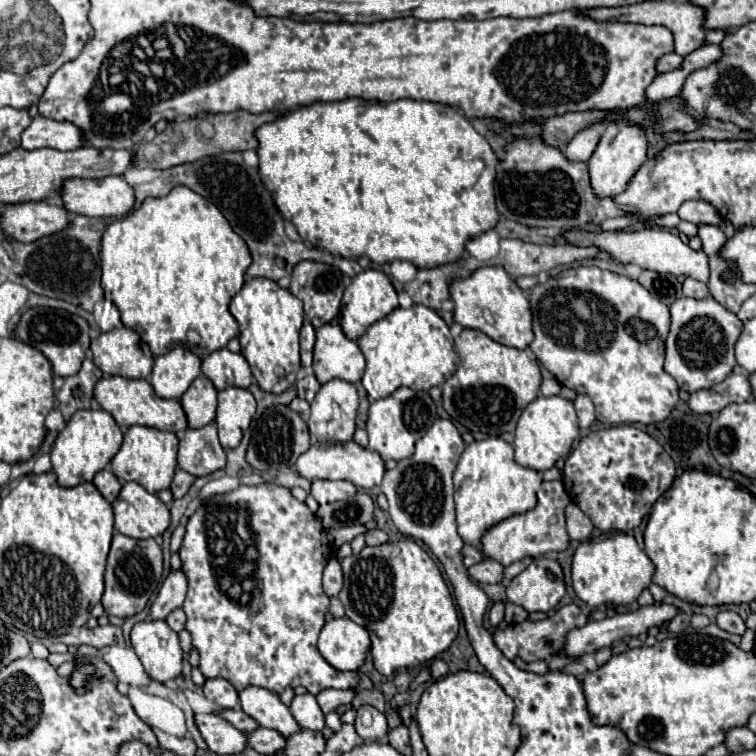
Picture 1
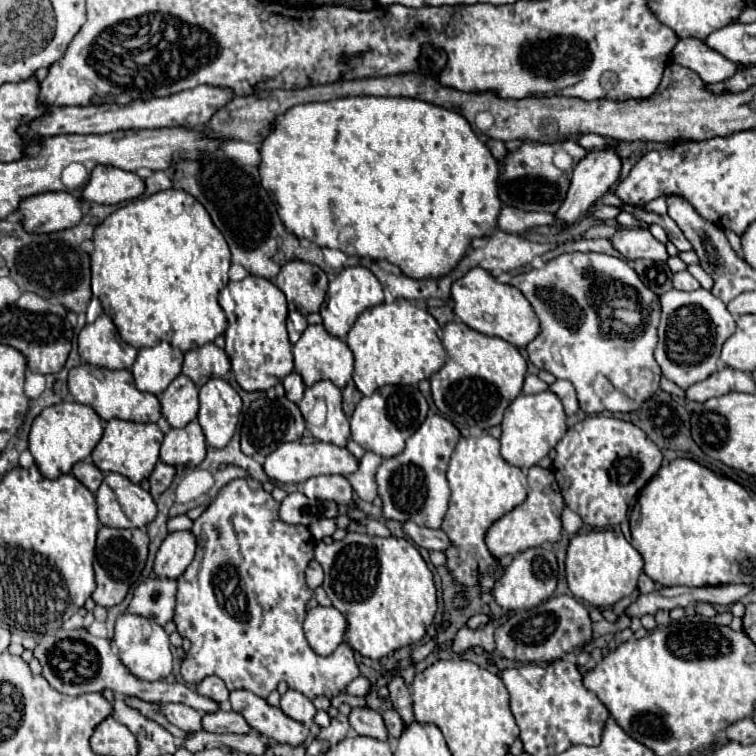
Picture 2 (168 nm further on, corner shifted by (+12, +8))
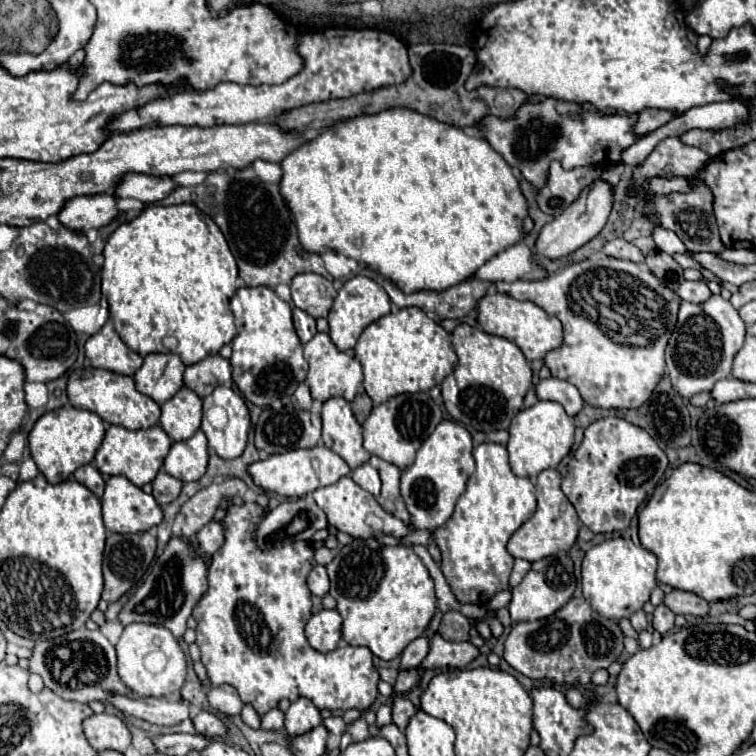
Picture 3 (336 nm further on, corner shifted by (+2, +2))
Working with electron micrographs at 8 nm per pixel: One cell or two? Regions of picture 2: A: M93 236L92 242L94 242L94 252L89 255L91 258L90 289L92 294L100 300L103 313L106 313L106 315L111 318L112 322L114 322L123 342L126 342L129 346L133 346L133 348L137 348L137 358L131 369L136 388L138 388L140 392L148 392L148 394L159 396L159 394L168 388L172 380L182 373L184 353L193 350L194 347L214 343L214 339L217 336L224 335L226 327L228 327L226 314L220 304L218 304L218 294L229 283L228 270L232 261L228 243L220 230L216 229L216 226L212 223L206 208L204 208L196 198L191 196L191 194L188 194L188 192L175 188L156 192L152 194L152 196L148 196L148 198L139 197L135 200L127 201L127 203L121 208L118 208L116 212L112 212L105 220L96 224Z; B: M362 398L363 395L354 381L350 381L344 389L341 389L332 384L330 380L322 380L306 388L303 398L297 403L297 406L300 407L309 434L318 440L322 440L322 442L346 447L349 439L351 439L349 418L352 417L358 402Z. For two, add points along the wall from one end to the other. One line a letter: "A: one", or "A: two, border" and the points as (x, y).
A: two, border (137, 349), (139, 347), (148, 347), (162, 339), (167, 339), (183, 353)
B: two, border (341, 389), (342, 410), (348, 419)

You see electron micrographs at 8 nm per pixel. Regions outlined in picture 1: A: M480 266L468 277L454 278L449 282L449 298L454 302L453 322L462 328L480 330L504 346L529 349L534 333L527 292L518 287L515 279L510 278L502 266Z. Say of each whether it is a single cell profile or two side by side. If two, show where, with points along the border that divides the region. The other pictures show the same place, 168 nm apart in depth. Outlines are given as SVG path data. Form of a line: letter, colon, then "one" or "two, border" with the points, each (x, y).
A: one

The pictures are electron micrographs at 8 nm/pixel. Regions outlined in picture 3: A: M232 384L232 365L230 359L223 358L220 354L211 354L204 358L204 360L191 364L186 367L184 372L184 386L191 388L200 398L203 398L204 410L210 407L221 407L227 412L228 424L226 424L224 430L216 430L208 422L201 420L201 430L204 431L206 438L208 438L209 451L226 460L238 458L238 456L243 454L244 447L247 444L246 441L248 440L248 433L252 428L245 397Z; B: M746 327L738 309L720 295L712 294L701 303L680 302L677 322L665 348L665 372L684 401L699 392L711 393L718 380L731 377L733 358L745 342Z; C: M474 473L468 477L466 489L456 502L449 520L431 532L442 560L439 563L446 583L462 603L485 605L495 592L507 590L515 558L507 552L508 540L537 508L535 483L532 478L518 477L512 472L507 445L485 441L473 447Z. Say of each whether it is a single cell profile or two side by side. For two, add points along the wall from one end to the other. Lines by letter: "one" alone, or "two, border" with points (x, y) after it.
A: two, border (231, 385), (218, 385), (203, 399)
B: one
C: one

